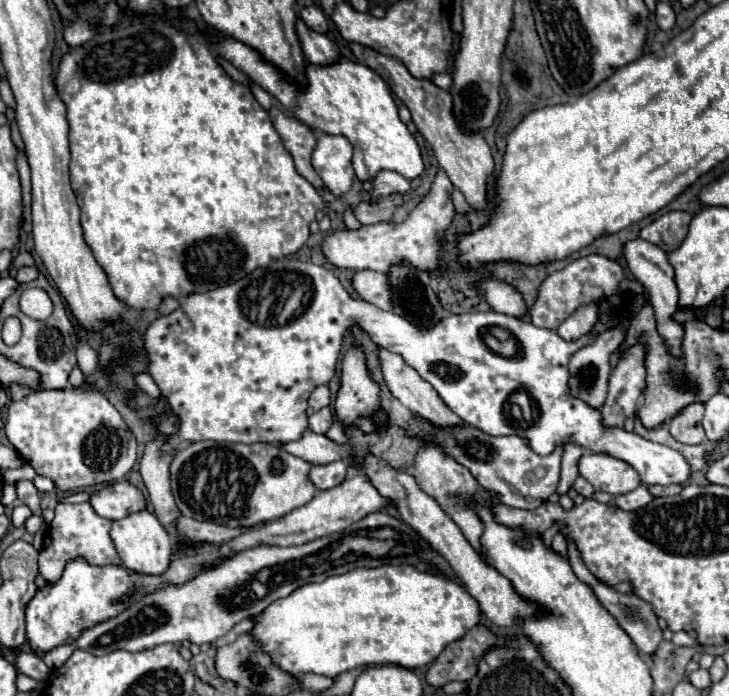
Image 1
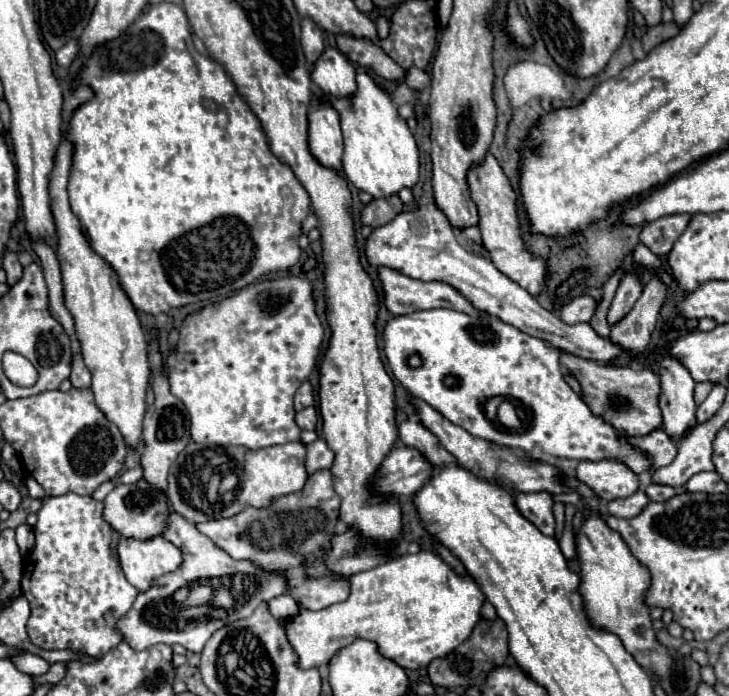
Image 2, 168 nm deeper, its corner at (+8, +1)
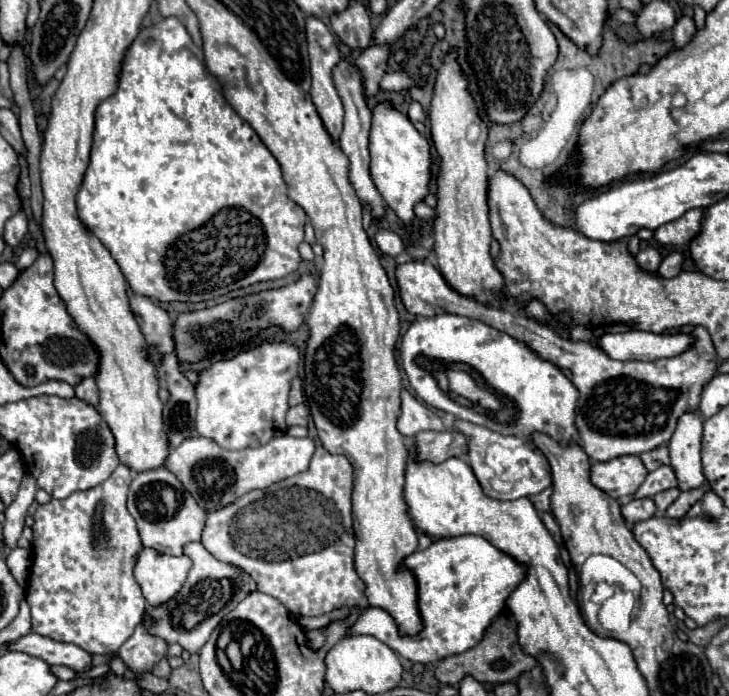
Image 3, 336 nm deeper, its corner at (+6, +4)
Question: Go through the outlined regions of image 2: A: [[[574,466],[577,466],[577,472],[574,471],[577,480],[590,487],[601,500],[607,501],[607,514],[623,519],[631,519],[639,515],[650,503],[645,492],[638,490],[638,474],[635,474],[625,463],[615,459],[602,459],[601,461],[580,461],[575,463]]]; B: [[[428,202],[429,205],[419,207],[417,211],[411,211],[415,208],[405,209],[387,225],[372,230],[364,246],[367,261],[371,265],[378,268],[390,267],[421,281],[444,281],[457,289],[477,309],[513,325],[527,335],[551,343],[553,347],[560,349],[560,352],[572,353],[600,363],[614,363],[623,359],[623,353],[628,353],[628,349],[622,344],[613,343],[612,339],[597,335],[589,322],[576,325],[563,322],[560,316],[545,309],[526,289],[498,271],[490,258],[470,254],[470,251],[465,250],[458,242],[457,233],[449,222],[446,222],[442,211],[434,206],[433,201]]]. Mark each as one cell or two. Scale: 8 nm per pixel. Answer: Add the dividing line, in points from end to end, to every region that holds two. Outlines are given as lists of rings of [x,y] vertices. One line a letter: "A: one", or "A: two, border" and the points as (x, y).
A: two, border (637, 490), (628, 496), (613, 498), (607, 502)
B: one

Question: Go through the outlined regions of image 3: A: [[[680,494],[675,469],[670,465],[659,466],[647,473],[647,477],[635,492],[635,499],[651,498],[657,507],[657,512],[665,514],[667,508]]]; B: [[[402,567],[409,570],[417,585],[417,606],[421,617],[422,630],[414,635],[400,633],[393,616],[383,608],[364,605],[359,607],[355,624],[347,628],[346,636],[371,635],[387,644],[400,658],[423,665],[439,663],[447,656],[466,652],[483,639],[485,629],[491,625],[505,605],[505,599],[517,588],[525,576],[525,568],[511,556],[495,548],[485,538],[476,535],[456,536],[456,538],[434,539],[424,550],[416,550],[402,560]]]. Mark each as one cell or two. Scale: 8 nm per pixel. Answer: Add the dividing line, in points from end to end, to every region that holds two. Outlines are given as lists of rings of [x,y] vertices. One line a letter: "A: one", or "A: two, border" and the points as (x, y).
A: two, border (677, 487), (663, 489), (651, 498)
B: one

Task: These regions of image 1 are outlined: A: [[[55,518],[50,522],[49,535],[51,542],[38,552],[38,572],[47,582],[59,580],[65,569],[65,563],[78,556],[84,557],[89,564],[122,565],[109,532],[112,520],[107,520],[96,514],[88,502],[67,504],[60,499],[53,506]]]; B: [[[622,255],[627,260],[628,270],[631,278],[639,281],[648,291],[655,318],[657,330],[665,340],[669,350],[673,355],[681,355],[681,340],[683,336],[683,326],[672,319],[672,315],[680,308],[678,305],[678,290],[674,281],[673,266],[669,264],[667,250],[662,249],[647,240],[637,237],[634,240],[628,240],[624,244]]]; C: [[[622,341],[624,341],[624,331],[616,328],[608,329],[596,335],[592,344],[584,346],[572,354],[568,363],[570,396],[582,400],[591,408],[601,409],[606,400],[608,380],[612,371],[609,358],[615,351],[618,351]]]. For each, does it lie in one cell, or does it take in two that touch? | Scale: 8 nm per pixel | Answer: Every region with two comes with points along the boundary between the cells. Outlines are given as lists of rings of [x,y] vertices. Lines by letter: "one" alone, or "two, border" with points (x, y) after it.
A: one
B: one
C: one

